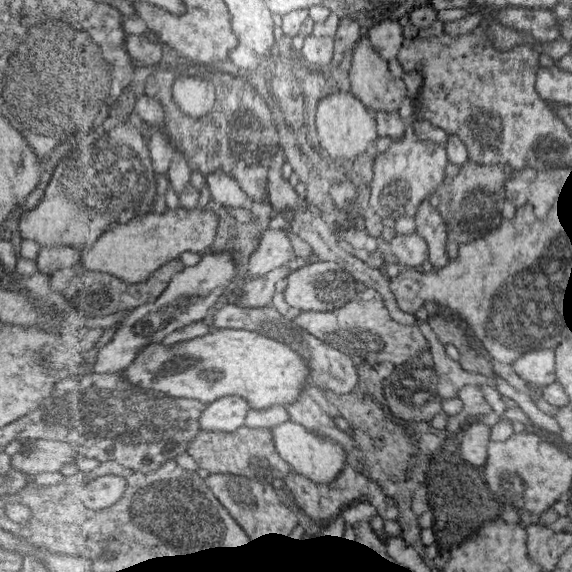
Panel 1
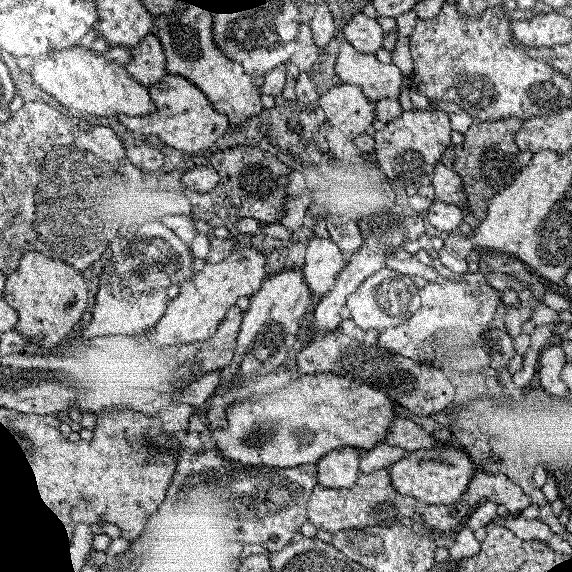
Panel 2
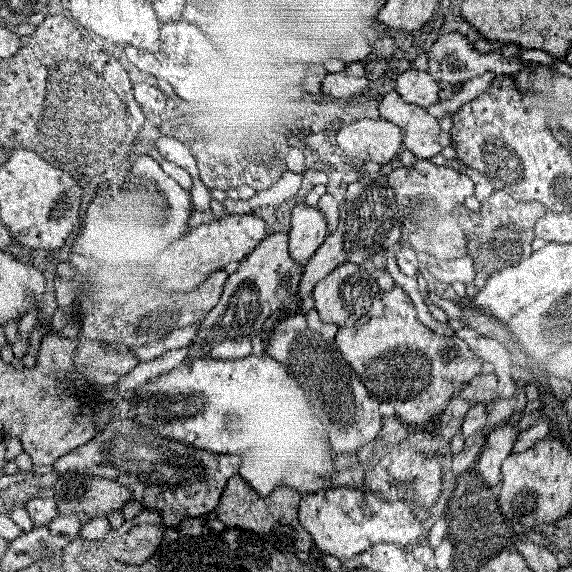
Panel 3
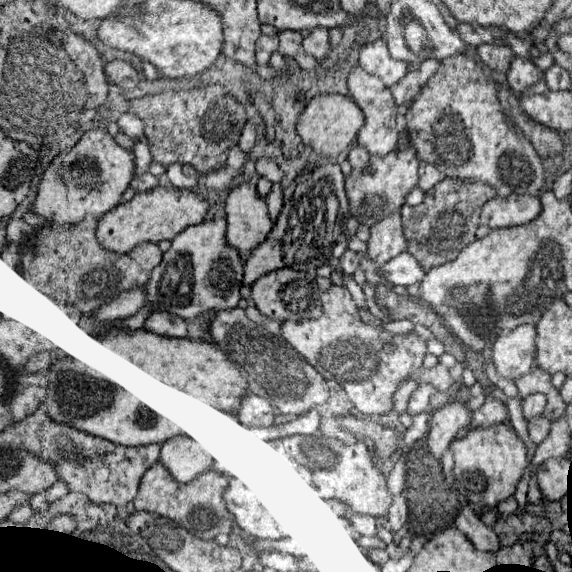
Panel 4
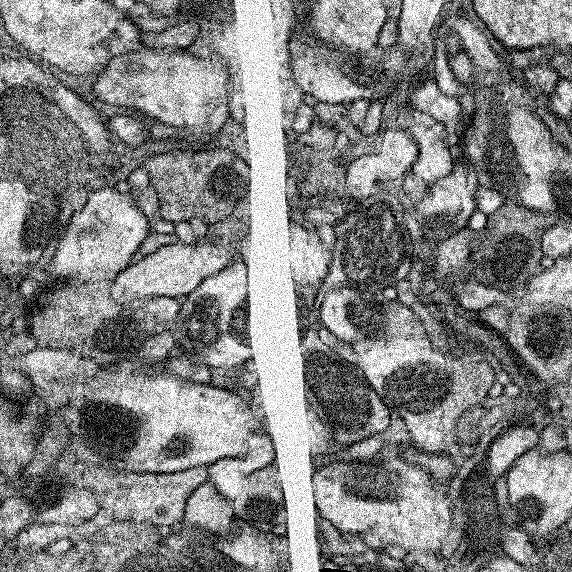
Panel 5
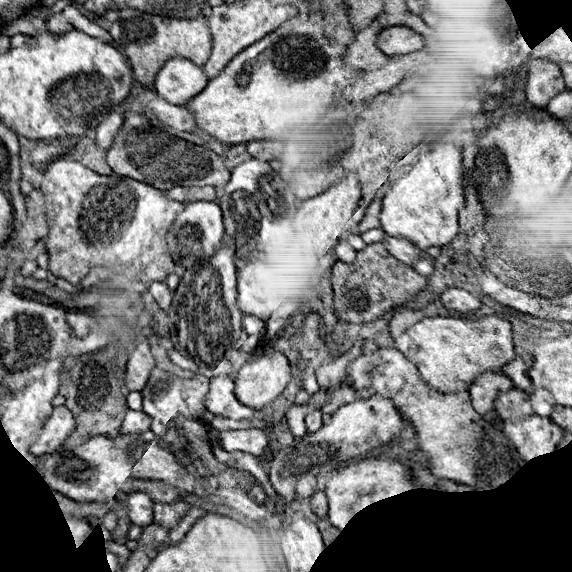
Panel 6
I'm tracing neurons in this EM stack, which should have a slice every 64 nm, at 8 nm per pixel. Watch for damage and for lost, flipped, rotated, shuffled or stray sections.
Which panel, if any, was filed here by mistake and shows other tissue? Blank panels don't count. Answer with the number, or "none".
none

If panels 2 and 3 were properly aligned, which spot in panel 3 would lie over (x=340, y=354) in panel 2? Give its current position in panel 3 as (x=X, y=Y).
(x=295, y=345)

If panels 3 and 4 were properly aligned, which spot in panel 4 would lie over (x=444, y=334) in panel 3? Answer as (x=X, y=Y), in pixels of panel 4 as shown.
(x=383, y=330)

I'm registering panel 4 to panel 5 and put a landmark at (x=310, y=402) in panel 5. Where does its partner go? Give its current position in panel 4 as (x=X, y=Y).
(x=240, y=377)

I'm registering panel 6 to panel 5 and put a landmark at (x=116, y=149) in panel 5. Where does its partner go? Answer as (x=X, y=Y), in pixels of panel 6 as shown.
(x=459, y=278)

